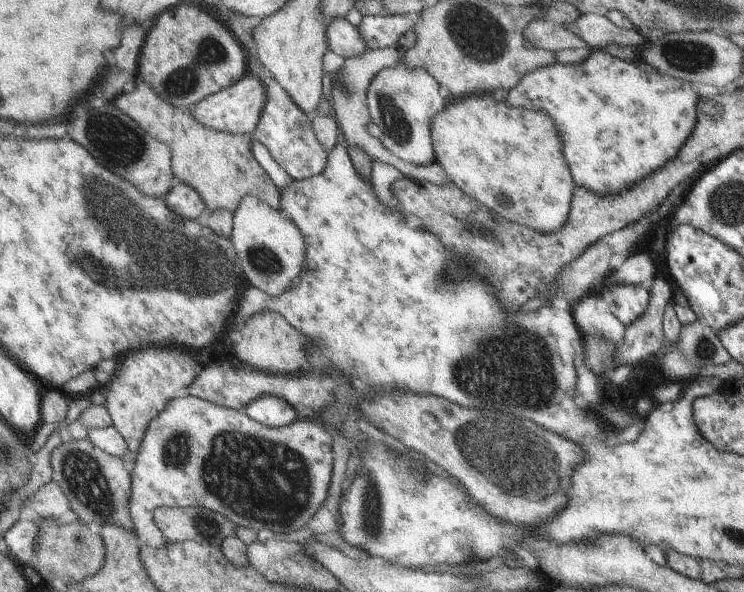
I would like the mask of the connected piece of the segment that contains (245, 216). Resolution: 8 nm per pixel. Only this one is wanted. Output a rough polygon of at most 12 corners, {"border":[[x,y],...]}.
{"border":[[245,196],[234,244],[247,284],[271,297],[305,261],[301,229]]}

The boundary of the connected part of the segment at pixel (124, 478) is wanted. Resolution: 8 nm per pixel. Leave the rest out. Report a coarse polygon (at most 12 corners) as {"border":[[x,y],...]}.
{"border":[[90,438],[52,452],[77,521],[135,532],[133,474]]}

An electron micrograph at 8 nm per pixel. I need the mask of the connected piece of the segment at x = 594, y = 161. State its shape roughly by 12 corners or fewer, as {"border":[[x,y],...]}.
{"border":[[606,50],[530,71],[574,182],[618,195],[696,124],[688,81]]}

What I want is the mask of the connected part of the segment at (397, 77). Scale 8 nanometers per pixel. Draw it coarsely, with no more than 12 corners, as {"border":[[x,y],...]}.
{"border":[[422,67],[375,74],[366,102],[382,144],[429,165],[431,120],[446,107]]}

